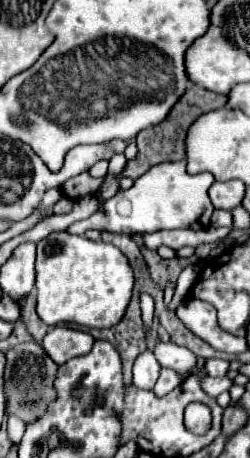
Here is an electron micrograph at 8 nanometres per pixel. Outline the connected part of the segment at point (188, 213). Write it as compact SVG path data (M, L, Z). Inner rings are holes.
M186 161L160 163L148 173L138 177L128 191L116 193L104 201L104 213L94 213L84 221L72 223L66 231L84 235L86 229L114 231L124 235L134 233L154 233L160 229L202 229L210 225L210 215L214 211L208 189L214 183L212 173L188 175Z

